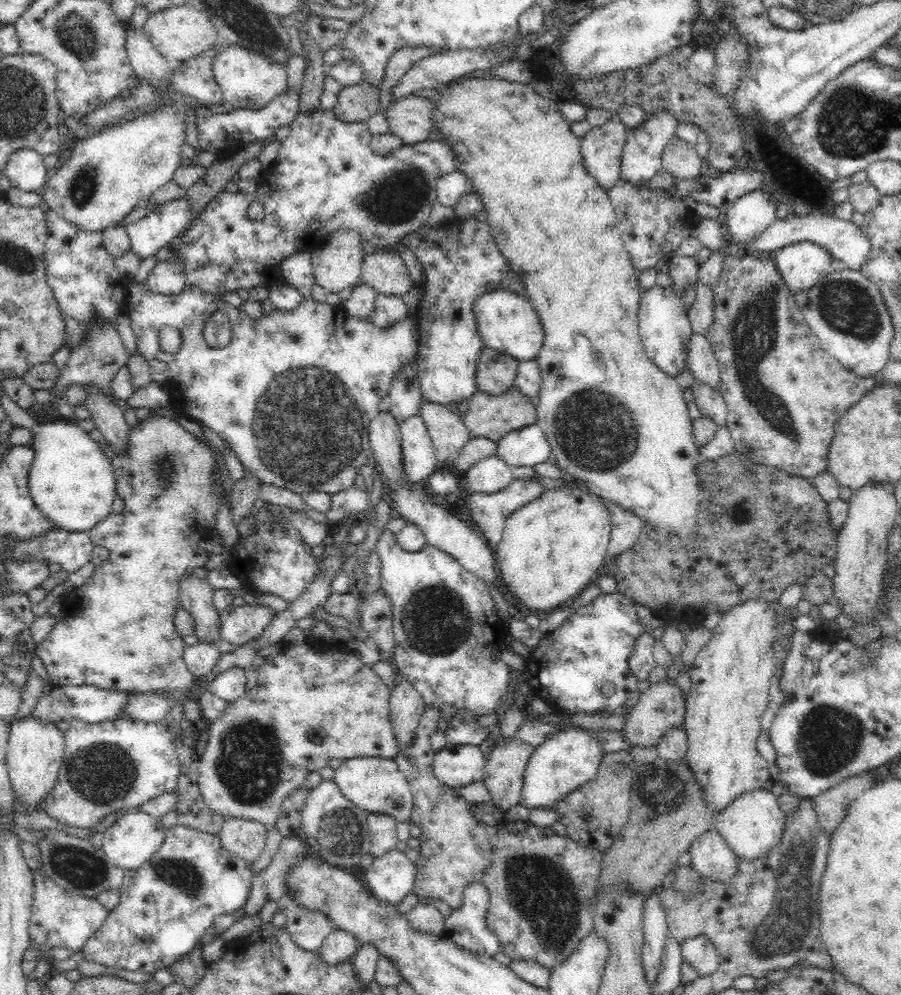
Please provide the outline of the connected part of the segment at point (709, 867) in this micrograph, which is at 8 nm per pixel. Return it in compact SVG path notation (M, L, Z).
M713 827L690 846L692 865L710 881L731 881L739 871L739 858Z

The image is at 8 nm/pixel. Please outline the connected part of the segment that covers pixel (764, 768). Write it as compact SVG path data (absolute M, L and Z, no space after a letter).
M748 600L728 612L714 628L710 641L698 652L694 666L689 670L691 681L690 696L685 701L685 731L687 752L685 762L692 771L696 783L700 785L706 805L714 811L714 818L739 796L756 789L770 788L770 764L757 749L760 734L760 720L769 703L769 688L775 671L773 643L780 639L782 626L774 620L772 602Z

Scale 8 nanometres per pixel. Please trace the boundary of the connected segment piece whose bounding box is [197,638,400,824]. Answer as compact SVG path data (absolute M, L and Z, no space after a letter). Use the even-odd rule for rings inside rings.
M313 638L304 646L290 646L275 656L266 657L261 666L257 668L258 677L256 686L247 690L246 694L238 698L236 702L228 705L226 711L218 720L211 722L208 727L208 744L200 756L198 784L204 802L212 813L216 813L224 819L244 819L260 822L262 824L275 824L281 813L284 799L290 796L297 788L302 787L305 777L309 772L319 771L332 758L342 760L354 758L354 756L379 756L384 759L393 759L399 752L399 744L392 728L389 710L389 686L376 675L370 665L364 664L347 646L331 642L323 644Z

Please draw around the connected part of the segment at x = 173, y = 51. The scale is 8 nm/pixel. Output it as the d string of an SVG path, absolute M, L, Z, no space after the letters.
M188 5L171 6L158 12L150 13L143 28L143 33L154 45L154 48L171 63L198 56L218 42L218 34L210 19L204 12Z

